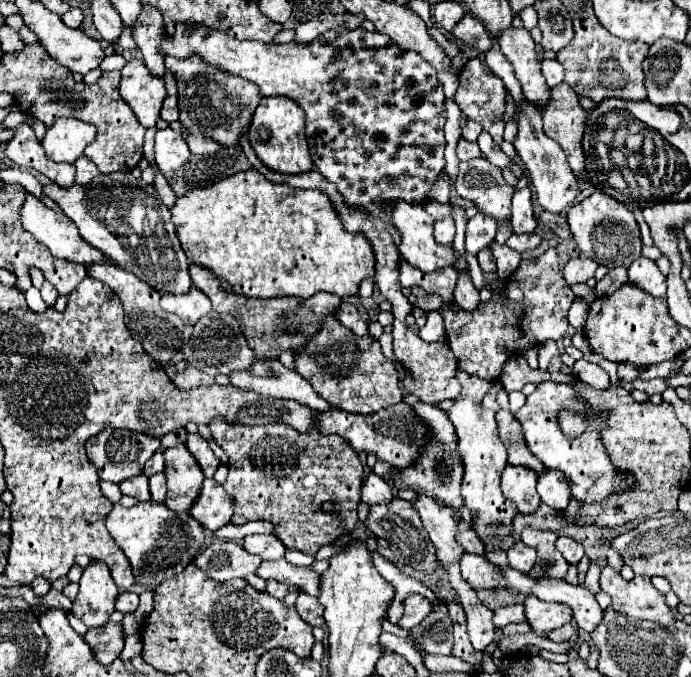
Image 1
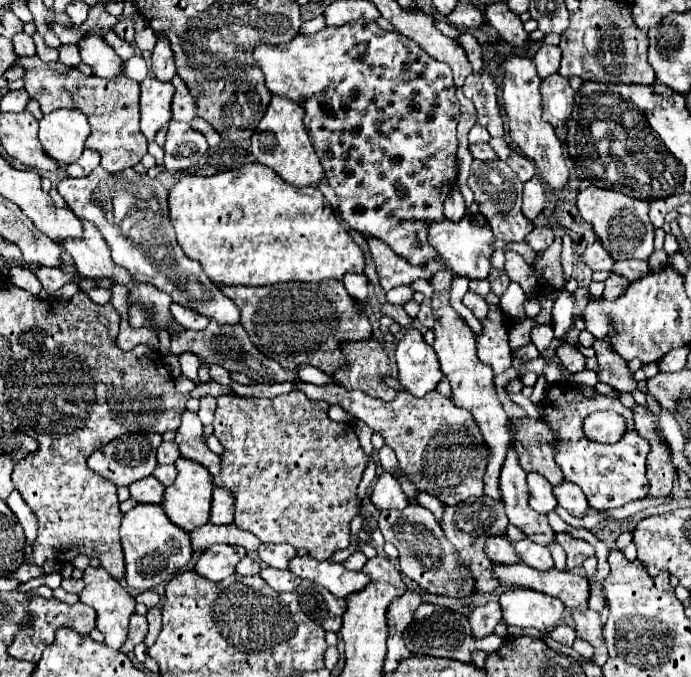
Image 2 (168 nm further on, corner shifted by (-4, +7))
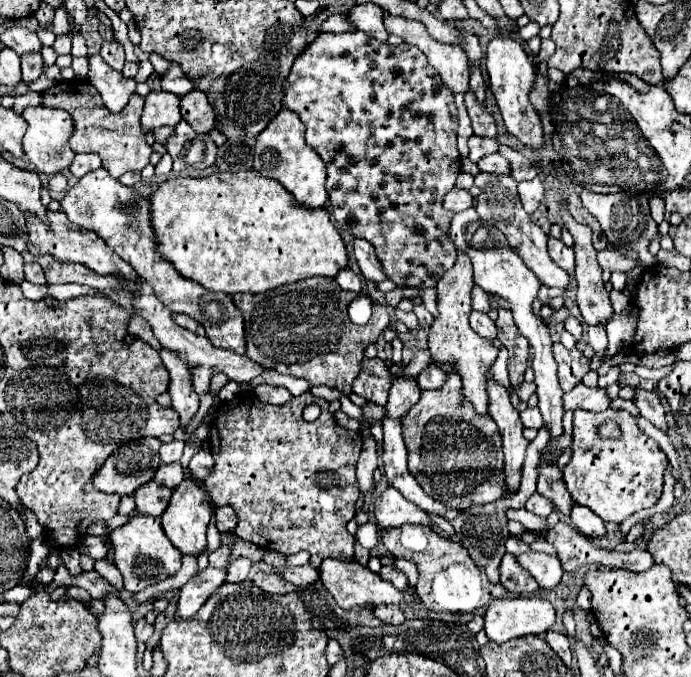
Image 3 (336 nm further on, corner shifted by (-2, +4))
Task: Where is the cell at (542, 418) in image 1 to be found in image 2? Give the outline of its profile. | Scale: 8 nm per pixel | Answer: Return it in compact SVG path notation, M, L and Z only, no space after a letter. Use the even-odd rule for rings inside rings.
M549 387L547 395L541 403L543 409L543 421L557 433L561 443L557 445L555 459L559 461L565 479L579 485L589 501L589 505L597 511L617 509L623 507L629 501L645 499L649 495L649 481L645 477L645 463L647 455L651 451L651 445L645 437L641 437L633 425L633 411L623 407L619 399L611 399L605 395L595 395L593 399L587 399L583 393L579 393L575 387ZM601 409L617 411L627 419L627 433L625 437L615 445L603 445L589 441L583 433L583 419Z

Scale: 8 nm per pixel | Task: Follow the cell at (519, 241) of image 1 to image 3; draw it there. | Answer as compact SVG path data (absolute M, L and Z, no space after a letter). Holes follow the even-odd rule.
M549 238L547 248L549 248L551 260L553 260L559 268L563 268L563 270L567 270L567 272L571 274L573 268L575 268L575 254L573 254L573 248L567 248L567 246L565 246L561 240L557 240L557 238Z

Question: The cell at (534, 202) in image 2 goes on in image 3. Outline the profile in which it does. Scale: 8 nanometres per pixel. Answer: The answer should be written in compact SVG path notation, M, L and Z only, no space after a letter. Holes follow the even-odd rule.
M539 178L529 182L519 182L519 198L527 214L533 214L543 202L543 184Z

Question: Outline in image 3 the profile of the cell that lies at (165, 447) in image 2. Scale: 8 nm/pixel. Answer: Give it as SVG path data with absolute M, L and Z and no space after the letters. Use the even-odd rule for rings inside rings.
M173 440L169 444L161 444L161 448L159 448L161 462L165 462L165 464L179 462L181 454L183 454L183 446L185 446L185 442L179 442L179 440Z

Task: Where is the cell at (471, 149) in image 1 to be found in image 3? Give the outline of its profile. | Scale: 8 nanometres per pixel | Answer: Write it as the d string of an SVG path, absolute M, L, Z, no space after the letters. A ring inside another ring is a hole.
M489 154L483 156L477 162L481 172L491 172L491 174L509 174L509 162L501 154Z

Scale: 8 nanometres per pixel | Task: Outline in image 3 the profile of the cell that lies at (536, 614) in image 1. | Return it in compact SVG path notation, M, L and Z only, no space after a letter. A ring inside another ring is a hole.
M517 596L493 600L485 612L485 632L493 642L507 642L517 636L543 634L555 622L555 610L541 596Z

